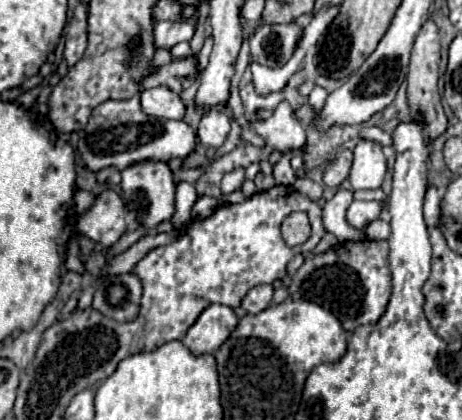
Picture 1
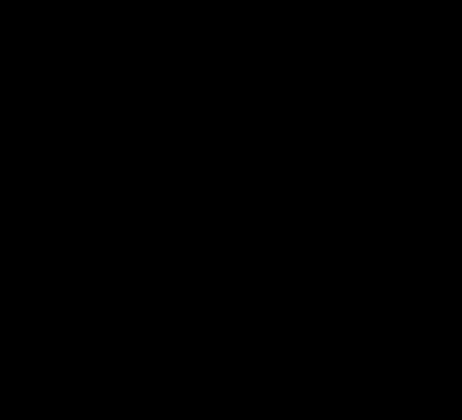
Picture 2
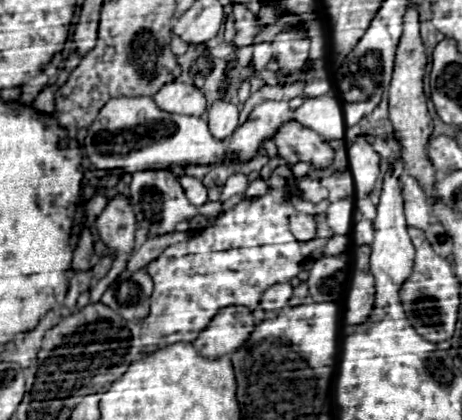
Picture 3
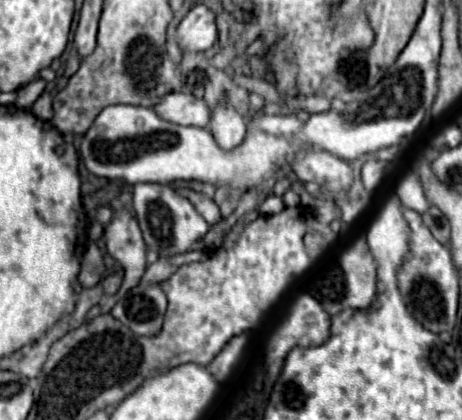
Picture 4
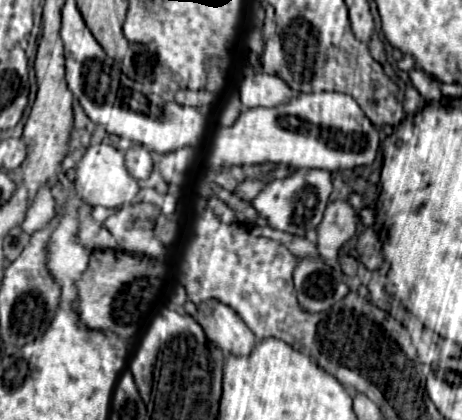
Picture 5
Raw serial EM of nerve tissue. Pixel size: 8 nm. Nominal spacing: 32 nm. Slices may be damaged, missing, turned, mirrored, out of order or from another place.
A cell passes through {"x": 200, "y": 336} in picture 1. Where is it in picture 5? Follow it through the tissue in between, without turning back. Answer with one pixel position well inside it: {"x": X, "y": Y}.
{"x": 220, "y": 324}

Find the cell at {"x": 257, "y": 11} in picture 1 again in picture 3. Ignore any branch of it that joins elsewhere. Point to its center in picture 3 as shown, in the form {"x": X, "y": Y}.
{"x": 268, "y": 13}

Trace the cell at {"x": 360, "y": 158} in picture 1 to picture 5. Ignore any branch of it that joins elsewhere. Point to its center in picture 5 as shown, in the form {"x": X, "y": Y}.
{"x": 102, "y": 180}

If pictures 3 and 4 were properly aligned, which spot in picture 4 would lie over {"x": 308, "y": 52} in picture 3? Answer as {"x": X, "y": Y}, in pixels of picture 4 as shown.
{"x": 301, "y": 65}

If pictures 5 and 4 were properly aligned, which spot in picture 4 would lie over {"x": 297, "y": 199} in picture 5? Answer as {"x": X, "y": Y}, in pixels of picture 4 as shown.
{"x": 168, "y": 219}

